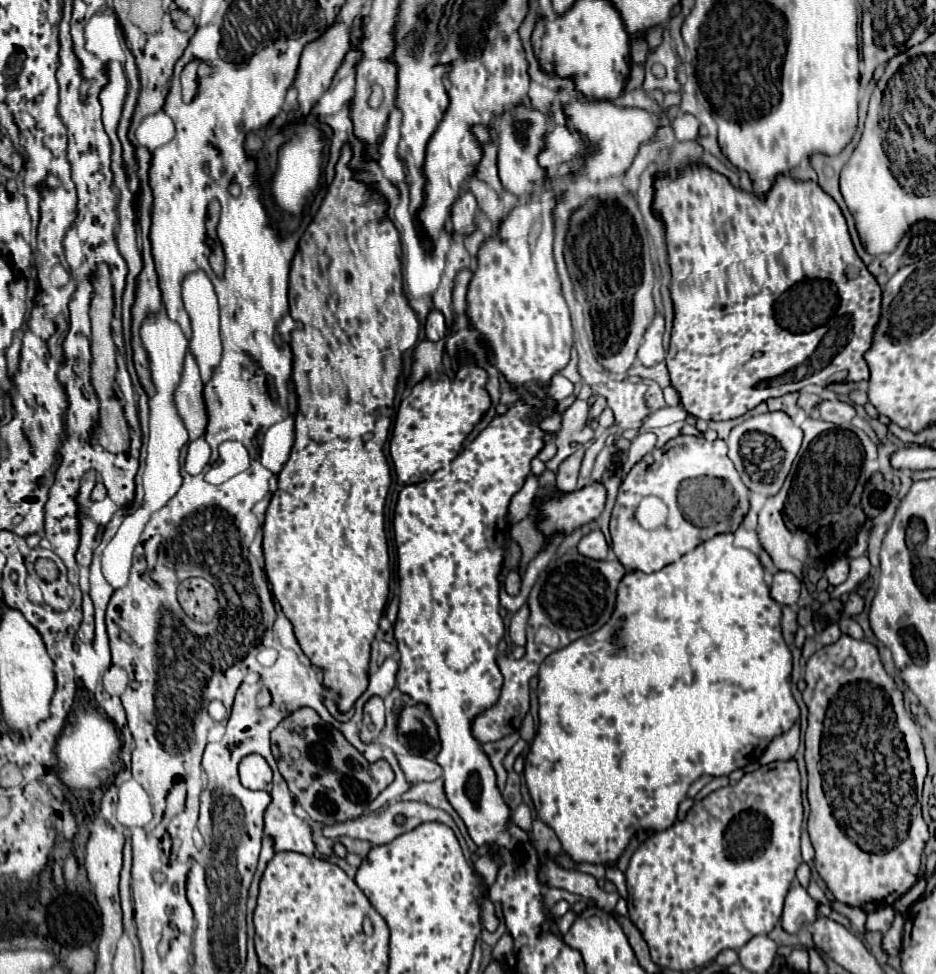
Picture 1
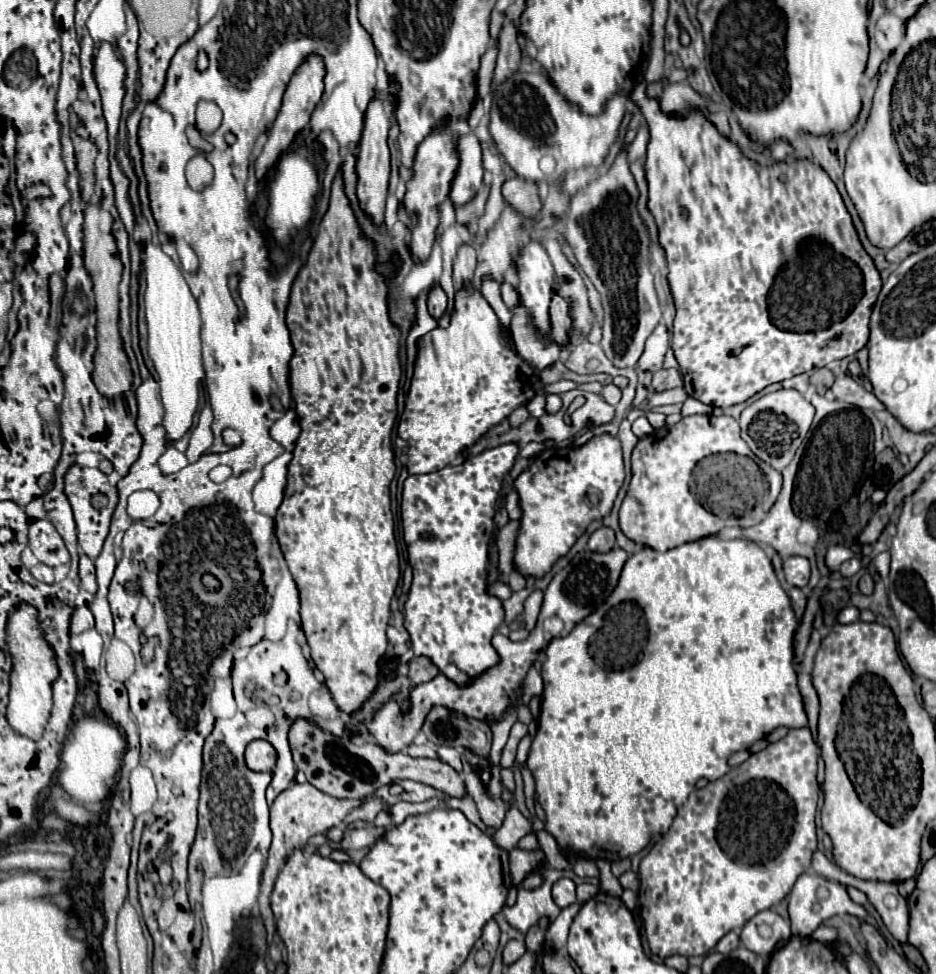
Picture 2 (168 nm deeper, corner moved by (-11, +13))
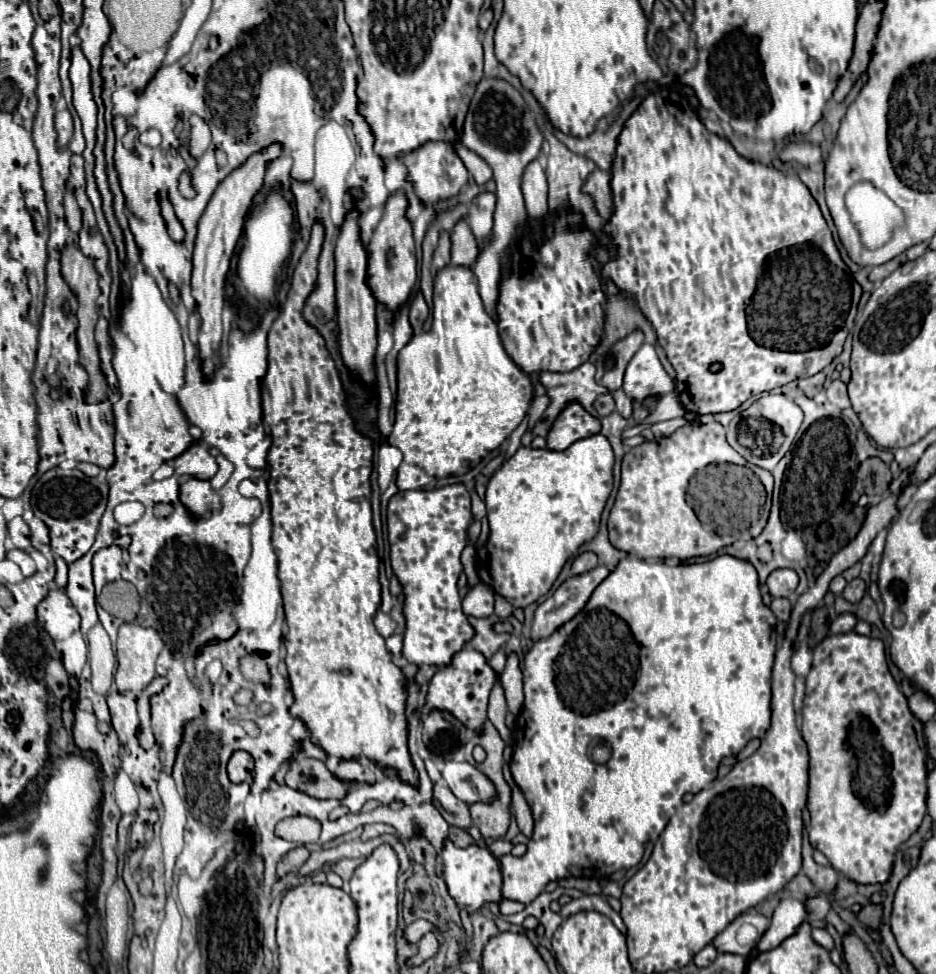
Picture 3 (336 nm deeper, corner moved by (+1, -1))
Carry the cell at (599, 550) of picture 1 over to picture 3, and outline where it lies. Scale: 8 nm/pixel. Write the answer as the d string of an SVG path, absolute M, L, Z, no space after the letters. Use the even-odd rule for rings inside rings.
M584 552L572 562L572 574L578 576L578 574L584 574L584 572L590 572L596 566L598 566L598 556L594 552Z

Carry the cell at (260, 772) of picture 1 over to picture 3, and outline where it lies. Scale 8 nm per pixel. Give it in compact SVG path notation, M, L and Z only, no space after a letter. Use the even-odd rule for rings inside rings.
M236 750L230 760L228 760L228 778L236 784L250 780L250 774L254 770L254 758L244 752L244 750Z

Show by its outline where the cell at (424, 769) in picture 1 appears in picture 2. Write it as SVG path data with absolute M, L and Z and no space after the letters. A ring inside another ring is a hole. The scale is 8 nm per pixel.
M440 746L440 748L438 748L438 758L440 758L442 762L450 764L456 772L462 770L462 758L460 758L460 752L458 752L456 748L452 748L452 746Z

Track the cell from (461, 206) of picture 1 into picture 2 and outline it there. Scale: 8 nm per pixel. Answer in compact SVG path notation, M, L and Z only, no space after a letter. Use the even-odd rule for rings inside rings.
M476 134L458 138L458 158L460 166L452 180L450 200L454 202L454 206L464 206L482 188L482 150Z

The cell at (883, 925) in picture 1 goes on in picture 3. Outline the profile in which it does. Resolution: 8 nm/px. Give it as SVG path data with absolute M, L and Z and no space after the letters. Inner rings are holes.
M784 896L778 904L778 908L774 910L772 922L768 926L768 930L762 934L760 942L758 942L758 950L766 952L776 948L784 938L792 936L796 932L796 928L806 920L806 908L802 900L796 900L792 896Z

